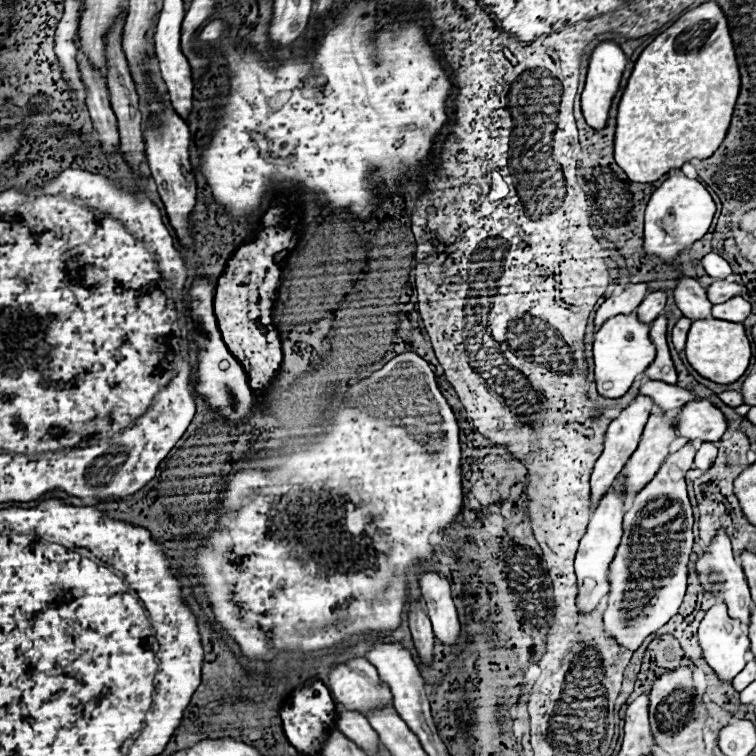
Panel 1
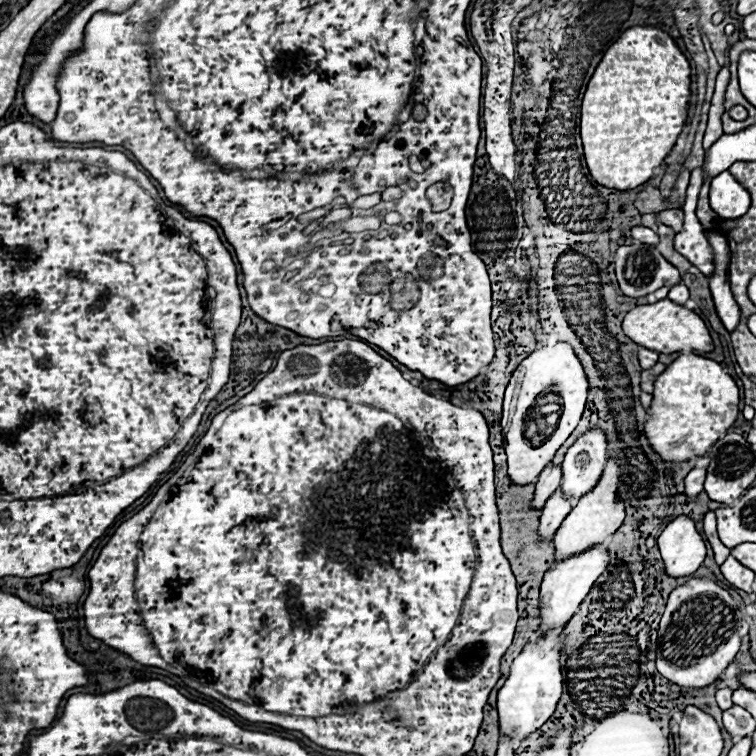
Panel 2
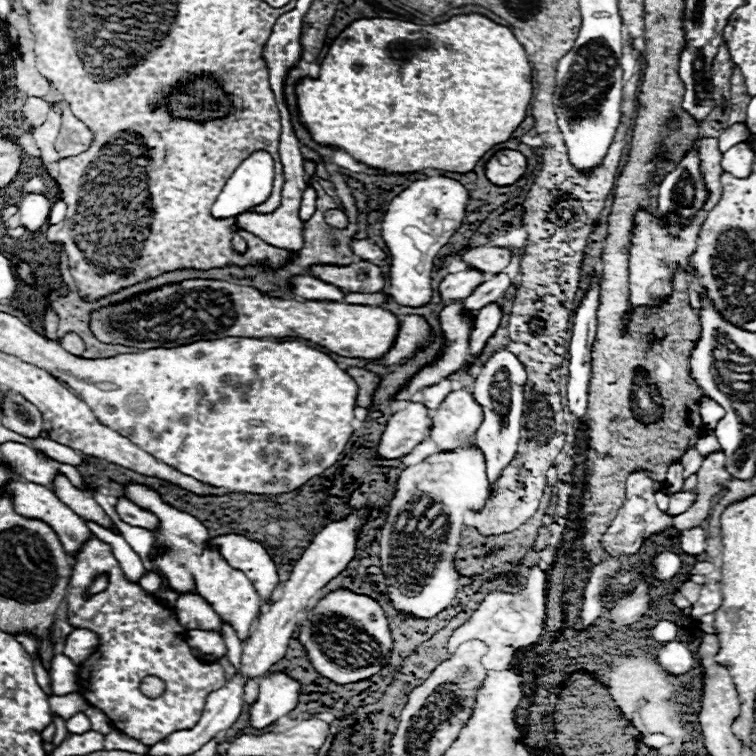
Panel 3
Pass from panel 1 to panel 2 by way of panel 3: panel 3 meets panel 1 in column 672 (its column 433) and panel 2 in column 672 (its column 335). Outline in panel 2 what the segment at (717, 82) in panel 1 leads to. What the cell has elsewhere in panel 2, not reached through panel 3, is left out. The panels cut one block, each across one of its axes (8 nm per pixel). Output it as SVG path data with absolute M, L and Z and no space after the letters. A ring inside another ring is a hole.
M654 26L628 28L602 56L594 70L584 98L580 134L584 158L594 182L614 190L632 190L652 178L652 170L662 164L684 126L684 116L690 100L690 64L676 42Z

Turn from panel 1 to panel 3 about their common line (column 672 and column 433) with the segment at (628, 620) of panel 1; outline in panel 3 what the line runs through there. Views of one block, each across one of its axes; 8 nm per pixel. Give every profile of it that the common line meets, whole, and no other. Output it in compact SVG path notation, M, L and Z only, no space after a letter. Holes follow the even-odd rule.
M474 444L436 452L424 462L402 470L380 538L382 572L396 610L410 612L418 618L432 618L456 598L458 574L454 554L460 546L464 512L480 510L486 496L486 462ZM432 510L436 510L436 516L432 518L432 526L428 526L428 514Z

